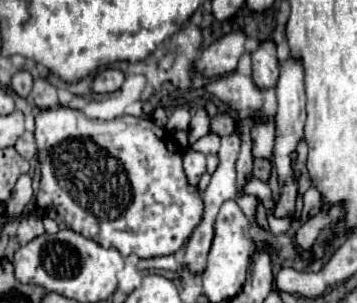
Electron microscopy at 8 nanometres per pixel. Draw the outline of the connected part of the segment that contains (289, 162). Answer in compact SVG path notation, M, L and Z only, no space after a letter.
M287 60L281 64L281 74L277 82L277 114L275 114L275 146L273 146L273 162L279 178L279 200L275 208L275 216L279 218L295 218L295 200L299 194L299 182L295 178L295 158L293 152L297 150L297 144L303 140L303 128L305 128L305 90L303 90L303 68L297 60Z

